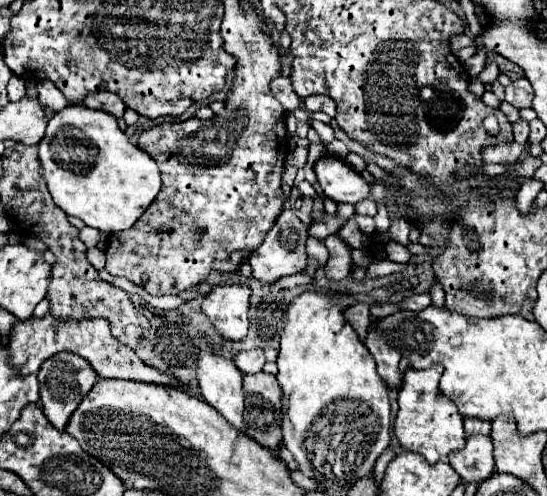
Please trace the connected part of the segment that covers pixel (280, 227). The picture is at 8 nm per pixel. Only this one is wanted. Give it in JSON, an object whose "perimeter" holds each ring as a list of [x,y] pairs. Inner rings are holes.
{"perimeter":[[[284,209],[276,219],[274,227],[268,231],[264,243],[256,249],[258,257],[250,257],[248,263],[252,265],[252,277],[258,279],[262,285],[274,285],[278,279],[286,275],[294,275],[306,269],[306,225],[298,219],[294,209]]]}

